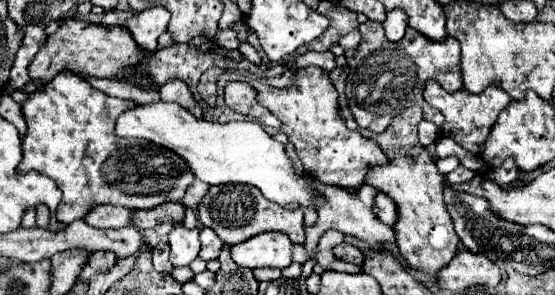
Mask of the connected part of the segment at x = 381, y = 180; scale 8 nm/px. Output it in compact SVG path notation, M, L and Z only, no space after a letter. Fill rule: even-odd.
M343 67L333 69L331 73L331 83L335 85L337 93L339 93L339 115L343 117L345 125L349 129L355 129L359 133L363 133L363 137L373 139L381 151L387 155L387 163L385 165L371 165L367 175L365 175L365 183L379 189L381 193L389 195L395 205L397 205L397 221L393 225L395 231L395 241L397 247L401 251L401 255L405 257L407 265L415 271L421 273L429 273L435 275L439 269L443 269L453 255L459 251L459 237L453 229L453 221L451 215L445 209L443 203L443 187L445 187L445 177L439 173L435 159L429 155L427 147L423 147L419 143L417 137L417 125L423 119L421 117L421 107L417 105L417 111L413 113L413 117L395 117L393 123L389 125L389 129L385 133L371 133L365 129L359 129L359 125L355 125L351 111L347 107L347 99L345 99L345 81L343 81Z

